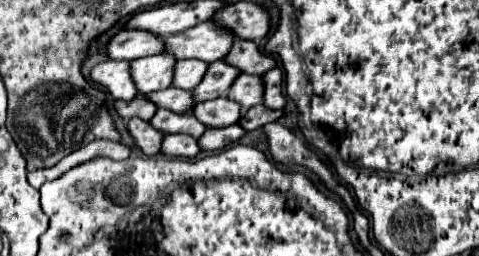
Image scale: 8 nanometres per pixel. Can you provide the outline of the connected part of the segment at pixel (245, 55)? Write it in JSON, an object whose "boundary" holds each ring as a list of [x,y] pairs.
{"boundary":[[[237,39],[233,43],[233,49],[229,49],[229,55],[225,55],[225,59],[221,61],[233,63],[233,67],[237,67],[241,73],[251,73],[251,75],[263,75],[265,71],[275,67],[273,57],[265,55],[263,51],[257,49],[253,41],[245,39]]]}

